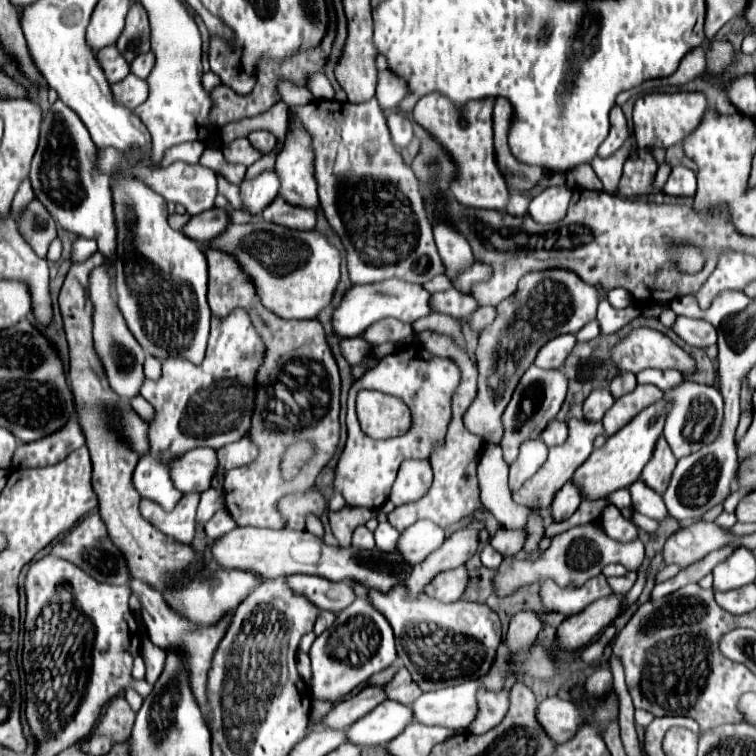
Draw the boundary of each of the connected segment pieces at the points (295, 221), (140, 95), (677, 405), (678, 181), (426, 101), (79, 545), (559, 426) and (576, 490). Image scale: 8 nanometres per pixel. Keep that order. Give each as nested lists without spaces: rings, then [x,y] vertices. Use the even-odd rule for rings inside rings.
[[[277,197],[265,211],[265,221],[273,221],[277,225],[285,225],[289,229],[315,229],[317,213],[309,207],[297,207],[287,203],[283,197]]]
[[[131,73],[129,77],[125,77],[123,81],[113,85],[113,93],[117,93],[117,97],[121,97],[121,101],[125,101],[125,105],[129,105],[129,109],[135,109],[147,99],[149,85],[145,79]]]
[[[683,381],[679,387],[667,391],[665,395],[673,409],[669,409],[669,419],[665,423],[663,435],[677,459],[699,451],[703,445],[713,441],[713,437],[717,437],[719,425],[723,421],[723,397],[715,387]]]
[[[679,165],[679,167],[673,167],[663,191],[667,195],[695,195],[695,185],[697,185],[695,173],[691,169]]]
[[[439,93],[425,95],[417,101],[413,109],[413,119],[425,127],[435,139],[441,141],[441,145],[451,153],[453,161],[459,167],[457,181],[451,185],[453,197],[473,209],[493,209],[493,211],[505,211],[509,203],[509,185],[505,177],[501,175],[497,161],[495,161],[495,145],[493,145],[493,105],[495,99],[479,99],[469,101],[461,111],[441,97]],[[461,117],[467,121],[467,125],[461,125]]]
[[[93,513],[93,515],[85,517],[77,527],[73,527],[67,537],[63,537],[57,545],[53,545],[51,553],[79,565],[85,573],[89,573],[99,583],[109,583],[109,585],[125,583],[127,585],[131,581],[129,567],[125,565],[125,557],[123,557],[121,551],[117,551],[117,547],[109,539],[107,527],[105,527],[103,519],[99,517],[99,513]]]
[[[553,419],[553,421],[549,423],[549,427],[543,429],[543,433],[541,433],[541,439],[543,439],[545,445],[549,445],[549,447],[565,441],[565,437],[567,437],[567,425],[561,423],[561,421],[557,421],[557,419]]]
[[[569,481],[565,487],[561,487],[557,491],[557,497],[553,499],[551,503],[551,511],[553,511],[553,517],[555,521],[563,521],[563,519],[569,519],[575,509],[579,507],[583,495],[581,495],[581,487],[573,481]]]

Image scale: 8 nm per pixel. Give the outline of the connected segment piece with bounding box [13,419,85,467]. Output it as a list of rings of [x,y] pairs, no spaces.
[[[73,419],[57,437],[45,437],[33,445],[21,445],[13,455],[13,467],[45,467],[63,461],[69,453],[85,445],[85,435],[79,423]]]

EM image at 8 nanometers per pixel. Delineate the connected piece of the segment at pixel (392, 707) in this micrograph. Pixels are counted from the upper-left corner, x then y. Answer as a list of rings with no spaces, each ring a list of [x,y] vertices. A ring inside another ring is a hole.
[[[383,701],[371,713],[367,713],[359,723],[349,727],[349,741],[361,747],[383,745],[395,739],[407,725],[413,723],[413,711],[409,705],[399,701]]]

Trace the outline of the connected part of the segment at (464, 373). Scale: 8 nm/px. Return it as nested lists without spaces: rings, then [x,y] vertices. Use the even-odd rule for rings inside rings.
[[[419,333],[417,337],[431,355],[445,357],[445,359],[451,359],[457,363],[457,367],[461,371],[461,383],[453,395],[453,405],[451,405],[453,417],[447,427],[447,435],[445,435],[443,443],[437,443],[429,455],[429,461],[431,461],[431,467],[435,473],[433,485],[421,499],[413,501],[413,503],[405,503],[401,507],[395,507],[389,513],[389,523],[399,531],[405,531],[407,527],[411,527],[413,523],[417,523],[421,519],[429,519],[445,529],[453,523],[473,517],[475,511],[487,511],[479,499],[479,481],[477,481],[477,465],[481,461],[481,453],[485,451],[485,439],[463,427],[463,413],[467,411],[467,407],[473,403],[473,399],[477,395],[477,375],[479,375],[477,365],[471,361],[471,357],[467,353],[461,353],[461,349],[457,349],[457,345],[453,345],[453,341],[449,341],[449,337],[441,337],[435,333]]]

